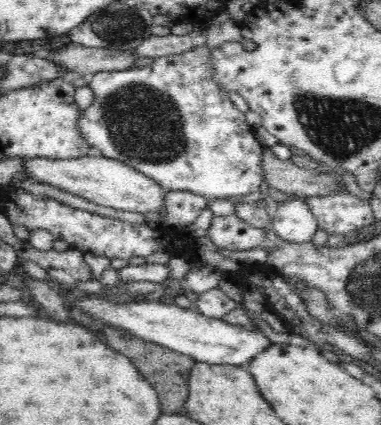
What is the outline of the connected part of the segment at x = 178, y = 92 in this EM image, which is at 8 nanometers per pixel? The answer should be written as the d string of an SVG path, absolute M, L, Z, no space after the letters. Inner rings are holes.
M202 45L184 53L156 57L154 62L145 67L130 68L119 71L100 71L88 77L89 86L95 97L93 103L82 111L79 117L78 128L80 136L83 137L93 153L104 156L106 159L116 159L119 162L135 168L144 176L153 179L168 194L170 191L187 191L194 194L210 197L212 199L230 198L232 196L244 196L244 194L260 191L262 181L265 179L265 170L262 168L262 153L264 148L258 143L256 131L246 122L246 116L239 112L228 97L228 92L214 79L214 63L209 46Z

